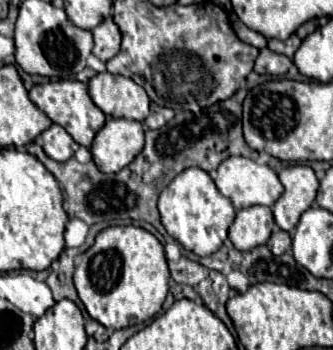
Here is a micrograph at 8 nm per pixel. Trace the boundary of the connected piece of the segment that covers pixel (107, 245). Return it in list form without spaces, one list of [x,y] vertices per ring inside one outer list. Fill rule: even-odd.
[[[111,226],[97,234],[95,244],[75,268],[75,288],[89,316],[105,328],[127,328],[153,318],[169,292],[169,266],[163,244],[139,226]]]

